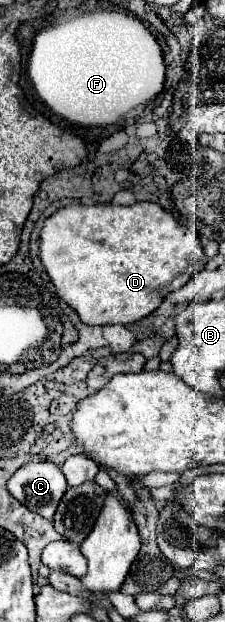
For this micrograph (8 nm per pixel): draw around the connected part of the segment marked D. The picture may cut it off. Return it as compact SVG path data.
M136 202L132 206L118 204L70 204L56 210L44 224L40 234L40 260L56 286L56 294L66 300L82 318L94 326L132 324L150 316L162 300L186 284L204 264L206 254L194 228L182 226L160 204Z

